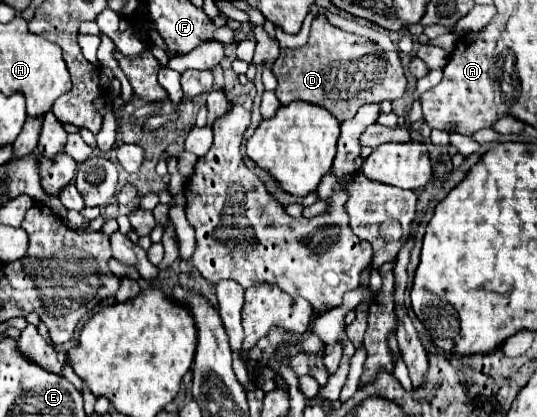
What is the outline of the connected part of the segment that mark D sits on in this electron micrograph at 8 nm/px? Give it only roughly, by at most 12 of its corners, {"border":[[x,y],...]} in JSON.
{"border":[[313,21],[271,71],[281,105],[307,101],[339,123],[395,101],[395,51]]}

